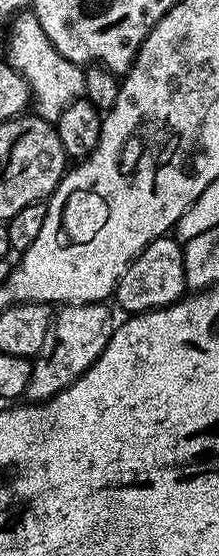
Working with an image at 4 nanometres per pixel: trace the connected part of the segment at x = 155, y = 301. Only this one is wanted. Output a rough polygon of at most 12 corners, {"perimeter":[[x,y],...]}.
{"perimeter":[[170,235],[145,246],[117,282],[124,313],[184,299],[183,247]]}

